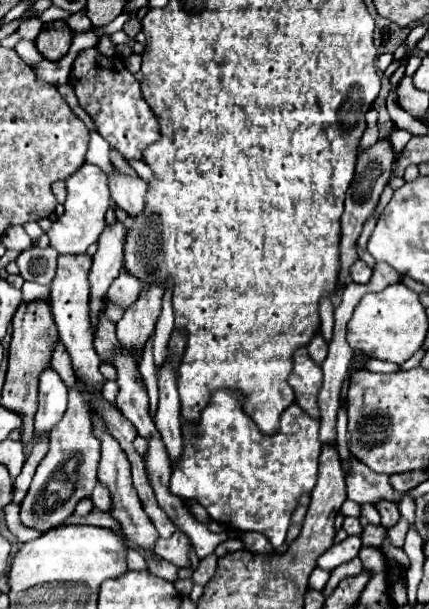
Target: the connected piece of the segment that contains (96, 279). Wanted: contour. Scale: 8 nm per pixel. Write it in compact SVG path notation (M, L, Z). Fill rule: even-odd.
M122 222L106 224L98 238L98 250L92 256L90 268L90 316L92 316L92 330L94 330L94 314L102 308L102 300L108 292L114 274L124 264L124 244L126 244L128 228Z

